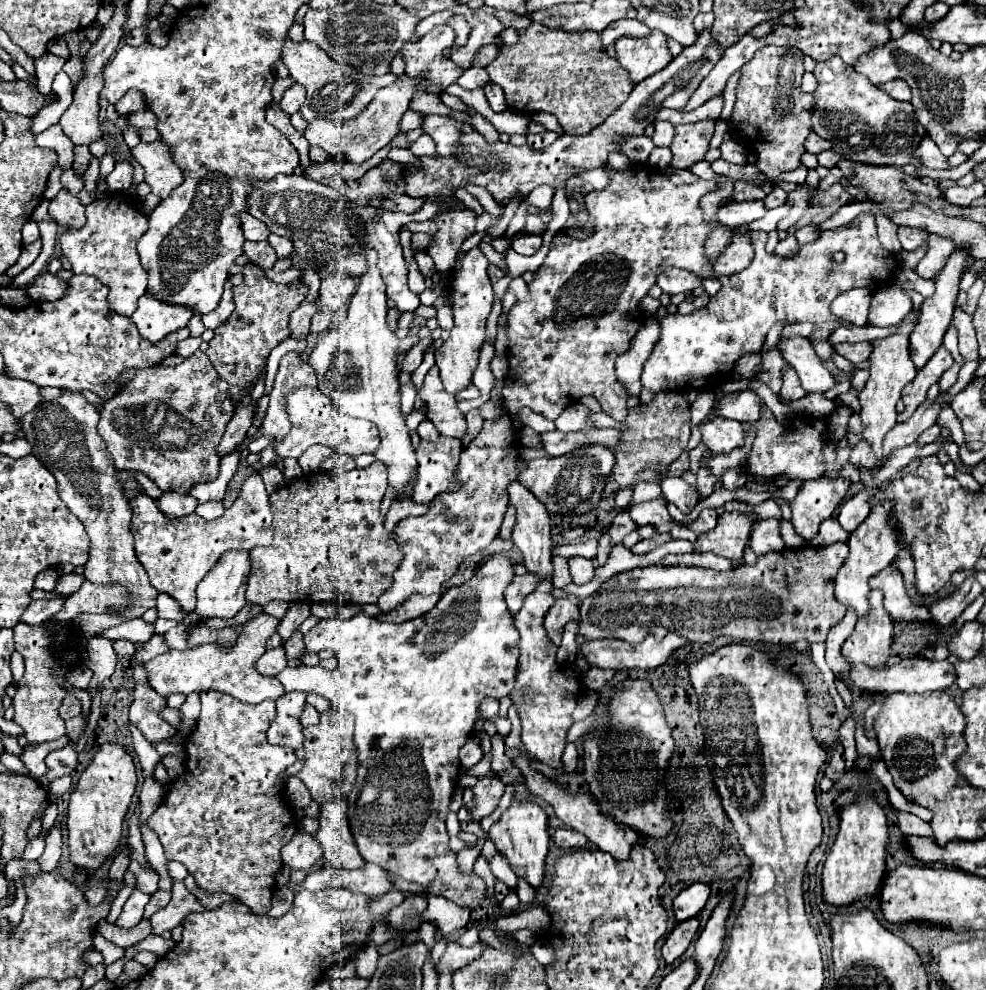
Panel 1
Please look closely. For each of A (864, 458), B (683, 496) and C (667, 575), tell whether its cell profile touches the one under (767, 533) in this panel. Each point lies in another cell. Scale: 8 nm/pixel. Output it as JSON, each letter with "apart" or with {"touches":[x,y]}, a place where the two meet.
{"A":"apart","B":"apart","C":{"touches":[772,551]}}

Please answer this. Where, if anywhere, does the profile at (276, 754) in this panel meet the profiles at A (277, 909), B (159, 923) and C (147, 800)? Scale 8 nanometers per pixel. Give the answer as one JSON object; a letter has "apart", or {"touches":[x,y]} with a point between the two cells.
{"A":{"touches":[271,900]},"B":{"touches":[181,863]},"C":{"touches":[158,807]}}

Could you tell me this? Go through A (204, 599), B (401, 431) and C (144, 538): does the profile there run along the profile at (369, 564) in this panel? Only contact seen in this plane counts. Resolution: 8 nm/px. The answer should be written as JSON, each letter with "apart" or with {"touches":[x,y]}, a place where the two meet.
{"A":{"touches":[247,576]},"B":{"touches":[386,470]},"C":{"touches":[272,526]}}

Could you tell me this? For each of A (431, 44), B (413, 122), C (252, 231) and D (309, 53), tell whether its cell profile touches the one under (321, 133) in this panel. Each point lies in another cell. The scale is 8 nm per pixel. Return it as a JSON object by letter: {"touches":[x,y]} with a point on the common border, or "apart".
{"A":{"touches":[413,77]},"B":{"touches":[401,120]},"C":"apart","D":{"touches":[355,114]}}

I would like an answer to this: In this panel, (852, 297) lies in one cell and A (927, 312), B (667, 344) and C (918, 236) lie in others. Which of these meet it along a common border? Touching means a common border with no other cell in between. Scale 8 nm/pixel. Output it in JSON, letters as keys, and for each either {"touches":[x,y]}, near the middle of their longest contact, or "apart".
{"A":"apart","B":{"touches":[845,291]},"C":"apart"}

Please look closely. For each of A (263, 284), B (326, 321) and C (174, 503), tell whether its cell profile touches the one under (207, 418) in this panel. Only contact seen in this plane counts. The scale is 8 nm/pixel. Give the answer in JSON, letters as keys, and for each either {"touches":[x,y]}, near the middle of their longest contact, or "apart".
{"A":{"touches":[220,377]},"B":"apart","C":{"touches":[177,492]}}

